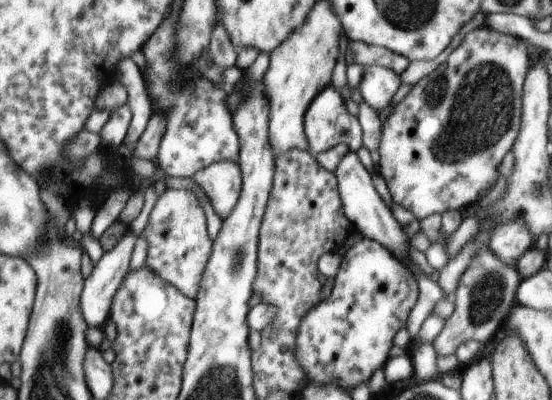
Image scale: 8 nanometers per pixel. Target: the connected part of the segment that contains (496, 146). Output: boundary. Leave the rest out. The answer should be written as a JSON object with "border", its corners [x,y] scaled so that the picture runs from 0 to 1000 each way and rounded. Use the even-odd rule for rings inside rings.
{"border":[[[870,65],[844,83],[837,93],[837,105],[812,135],[812,145],[801,160],[746,210],[741,230],[710,268],[710,278],[692,305],[688,350],[685,350],[685,370],[681,370],[687,400],[679,430],[697,450],[708,503],[728,515],[728,520],[736,520],[736,525],[743,525],[761,553],[786,530],[833,525],[833,520],[855,510],[877,470],[884,480],[902,455],[899,450],[899,415],[906,413],[909,390],[924,375],[924,365],[931,365],[931,350],[937,348],[938,300],[942,300],[942,225],[946,225],[946,200],[951,200],[953,175],[957,175],[957,125],[953,125],[953,110],[942,100],[942,93],[931,95],[922,85],[909,85],[880,65]]]}

